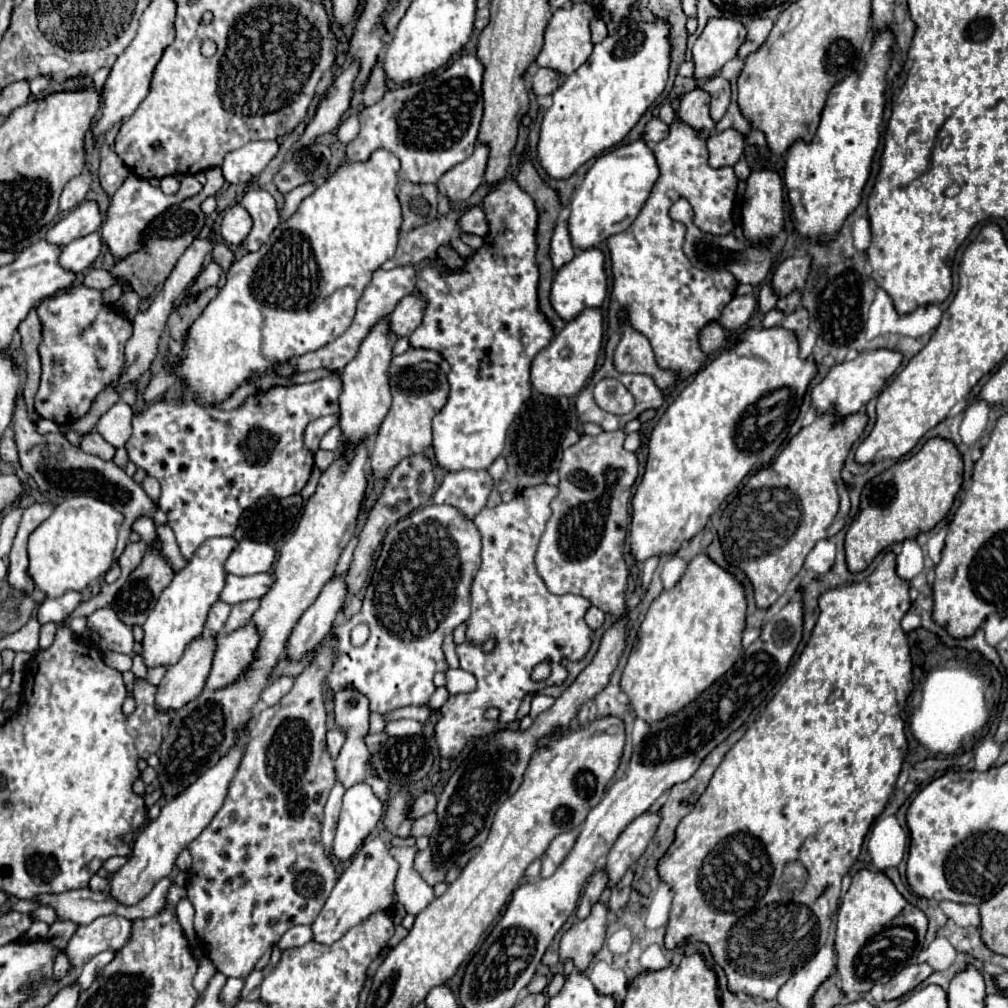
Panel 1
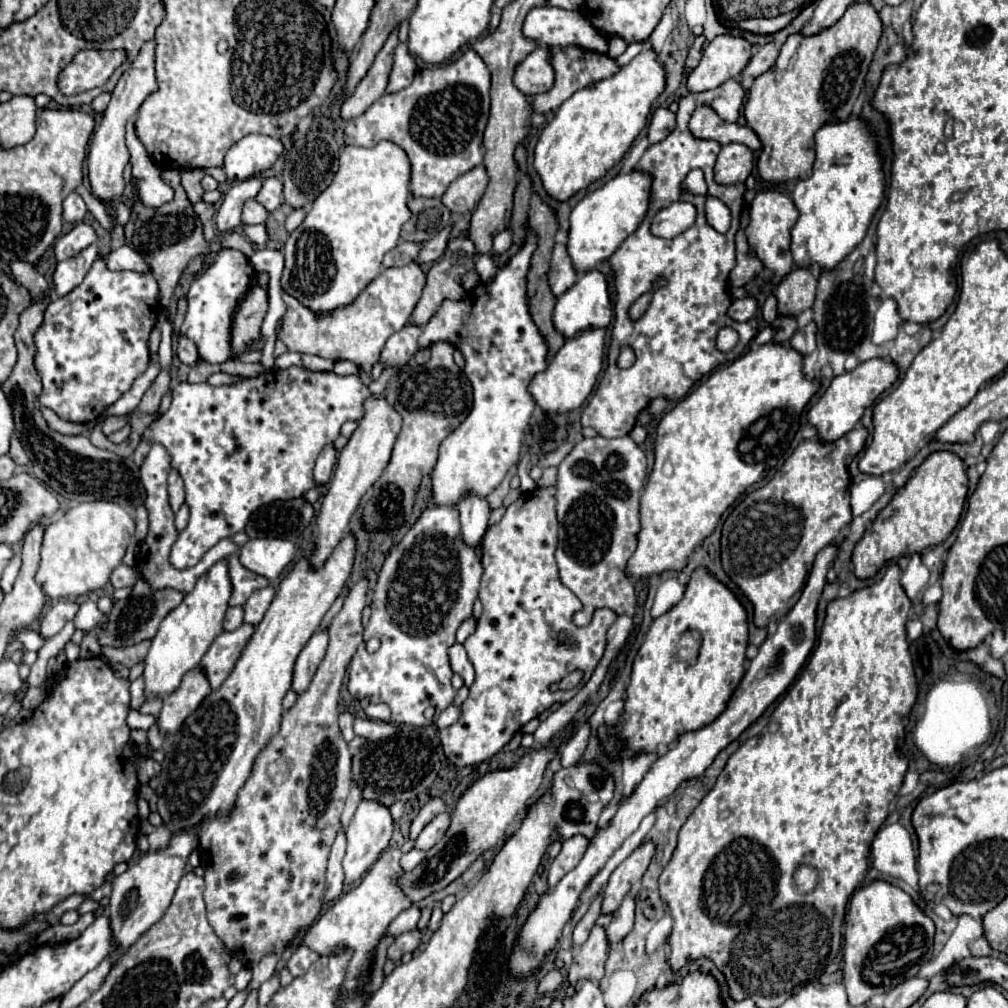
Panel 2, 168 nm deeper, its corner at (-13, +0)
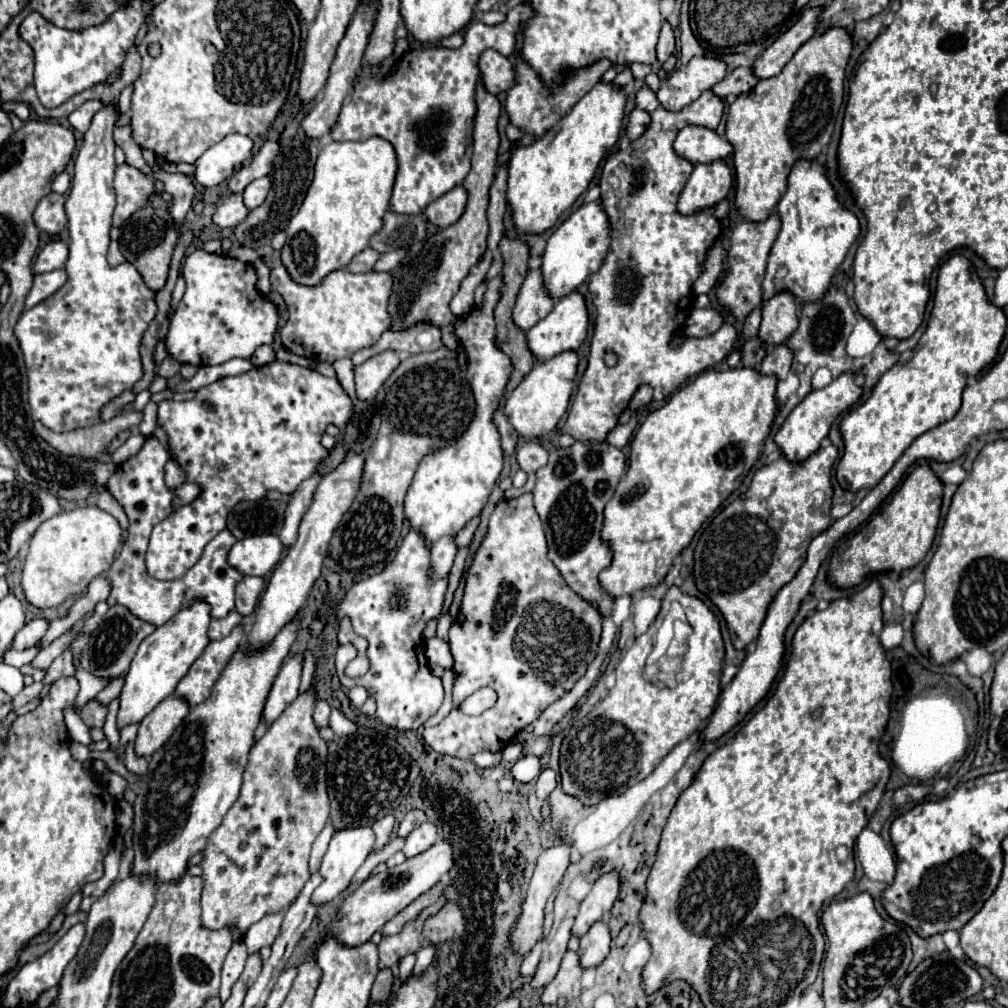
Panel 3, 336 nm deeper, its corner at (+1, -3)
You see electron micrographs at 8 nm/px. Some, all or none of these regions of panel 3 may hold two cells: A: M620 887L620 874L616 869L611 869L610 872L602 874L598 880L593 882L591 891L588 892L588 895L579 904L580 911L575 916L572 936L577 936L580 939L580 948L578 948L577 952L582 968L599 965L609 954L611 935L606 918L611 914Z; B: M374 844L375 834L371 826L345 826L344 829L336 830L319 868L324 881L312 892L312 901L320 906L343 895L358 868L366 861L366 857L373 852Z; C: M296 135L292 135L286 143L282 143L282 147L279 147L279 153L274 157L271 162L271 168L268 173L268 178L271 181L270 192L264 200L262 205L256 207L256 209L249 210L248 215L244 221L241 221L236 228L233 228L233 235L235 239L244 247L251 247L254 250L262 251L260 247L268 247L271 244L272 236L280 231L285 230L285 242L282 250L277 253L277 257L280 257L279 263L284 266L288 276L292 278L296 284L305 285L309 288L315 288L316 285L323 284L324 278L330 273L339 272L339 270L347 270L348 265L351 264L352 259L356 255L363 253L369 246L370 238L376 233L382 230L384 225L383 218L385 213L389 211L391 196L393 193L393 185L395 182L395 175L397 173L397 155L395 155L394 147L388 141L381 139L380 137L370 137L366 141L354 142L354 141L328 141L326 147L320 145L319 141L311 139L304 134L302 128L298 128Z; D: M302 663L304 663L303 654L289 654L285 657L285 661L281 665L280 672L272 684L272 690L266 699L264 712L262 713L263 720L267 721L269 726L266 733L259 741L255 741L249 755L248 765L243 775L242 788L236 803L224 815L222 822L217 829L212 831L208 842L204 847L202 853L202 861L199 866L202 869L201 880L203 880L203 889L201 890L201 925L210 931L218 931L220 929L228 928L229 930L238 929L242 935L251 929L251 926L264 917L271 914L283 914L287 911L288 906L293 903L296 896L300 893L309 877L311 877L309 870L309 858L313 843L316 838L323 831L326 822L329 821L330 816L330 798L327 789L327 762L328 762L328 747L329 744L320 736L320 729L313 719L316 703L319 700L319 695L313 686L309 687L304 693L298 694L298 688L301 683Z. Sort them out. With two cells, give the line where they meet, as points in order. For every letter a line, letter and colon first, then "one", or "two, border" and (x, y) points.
A: two, border (605, 919), (600, 918), (596, 920), (579, 938)
B: one
C: two, border (321, 147), (305, 197), (299, 208), (287, 222), (285, 230)
D: two, border (299, 694), (284, 710), (269, 724)

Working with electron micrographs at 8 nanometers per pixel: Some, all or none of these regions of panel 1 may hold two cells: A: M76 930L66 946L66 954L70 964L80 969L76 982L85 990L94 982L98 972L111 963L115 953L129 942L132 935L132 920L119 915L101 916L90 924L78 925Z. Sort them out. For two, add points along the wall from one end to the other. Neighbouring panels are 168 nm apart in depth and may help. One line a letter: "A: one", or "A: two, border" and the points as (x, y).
A: two, border (115, 952), (111, 949), (101, 951), (93, 955), (79, 968)

